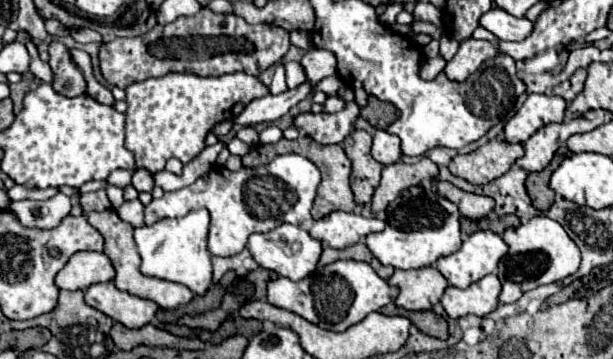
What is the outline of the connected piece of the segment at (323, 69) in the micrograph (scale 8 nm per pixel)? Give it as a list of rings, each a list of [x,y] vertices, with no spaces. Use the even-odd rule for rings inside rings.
[[[311,47],[301,59],[301,67],[311,83],[317,83],[329,75],[335,75],[335,55],[325,49]]]

